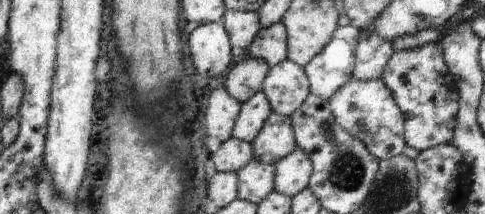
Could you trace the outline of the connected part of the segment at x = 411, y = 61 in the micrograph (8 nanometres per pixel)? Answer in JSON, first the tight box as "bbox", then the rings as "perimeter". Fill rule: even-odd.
{"bbox":[380,42,459,153],"perimeter":[[[438,42],[395,51],[380,77],[401,110],[406,145],[419,153],[454,138],[459,91]]]}

